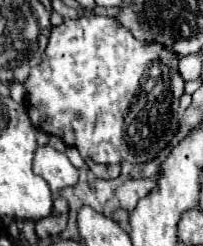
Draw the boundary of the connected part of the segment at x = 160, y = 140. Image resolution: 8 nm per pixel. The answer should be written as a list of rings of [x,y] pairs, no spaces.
[[[83,16],[83,18],[75,18],[75,20],[67,18],[67,20],[63,20],[63,24],[59,24],[51,30],[49,44],[47,44],[45,54],[43,54],[43,62],[37,64],[35,68],[31,68],[29,78],[23,82],[23,86],[27,90],[27,114],[29,114],[35,128],[43,130],[45,134],[53,134],[53,136],[61,138],[67,146],[75,146],[85,160],[91,158],[99,164],[119,164],[121,160],[127,160],[131,164],[147,162],[159,150],[163,150],[167,146],[167,142],[171,140],[171,136],[177,132],[177,126],[179,126],[177,124],[179,122],[179,96],[183,94],[183,84],[185,82],[179,76],[177,62],[179,62],[179,56],[167,52],[163,46],[159,46],[155,42],[139,42],[139,40],[131,38],[131,34],[125,26],[121,26],[119,22],[115,22],[107,16]]]

